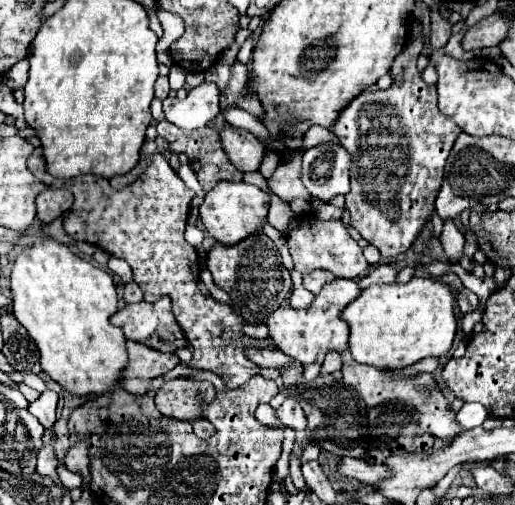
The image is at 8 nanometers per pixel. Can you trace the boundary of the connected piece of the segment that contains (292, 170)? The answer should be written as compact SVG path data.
M301 153L293 155L287 163L279 165L275 173L267 179L271 193L277 195L281 201L293 201L295 197L313 201L313 197L307 197L307 189L303 189L303 183L299 181L299 165L301 165Z

